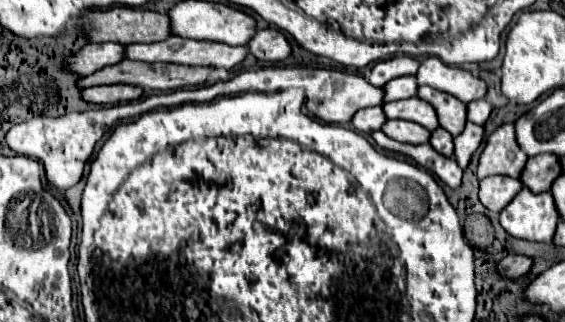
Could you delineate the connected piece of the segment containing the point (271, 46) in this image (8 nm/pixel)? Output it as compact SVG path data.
M258 30L254 38L248 42L250 54L258 60L266 62L278 62L290 56L290 44L278 30Z

